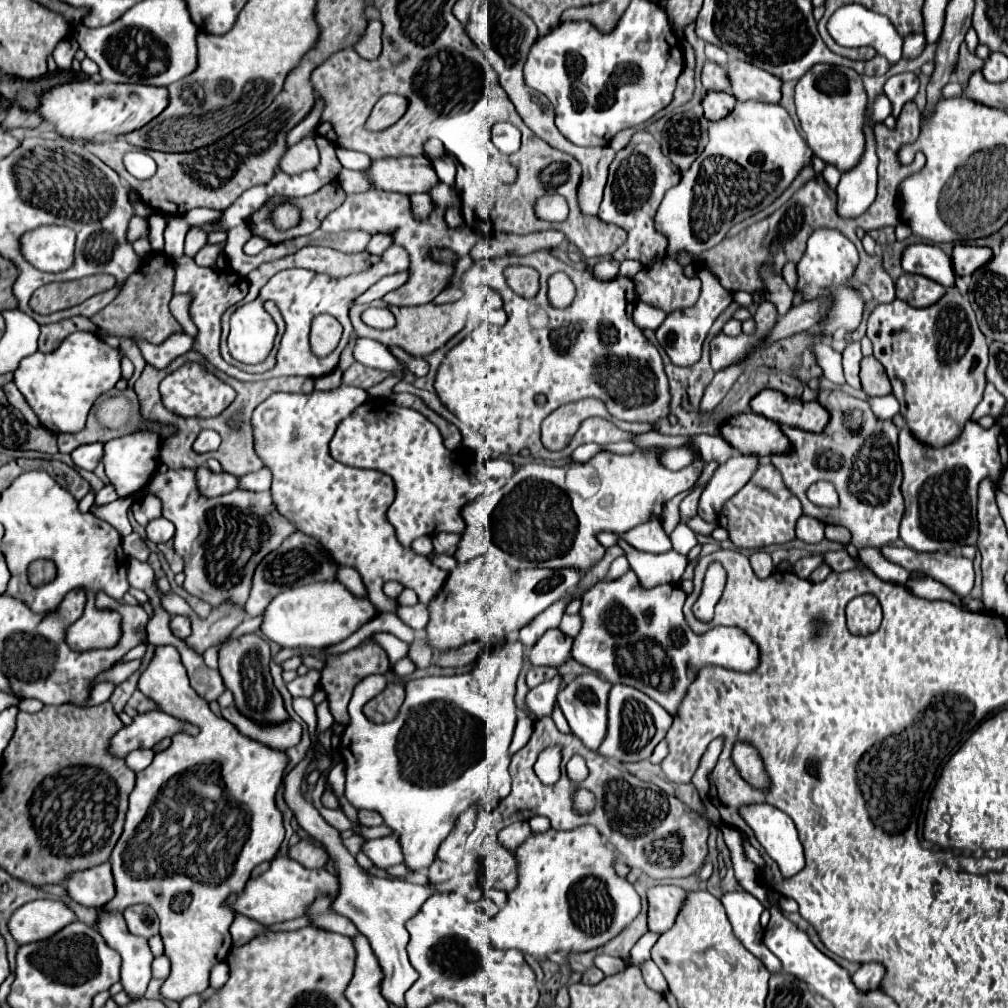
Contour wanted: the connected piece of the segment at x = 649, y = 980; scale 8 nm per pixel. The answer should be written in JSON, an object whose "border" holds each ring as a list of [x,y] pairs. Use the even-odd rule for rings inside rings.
{"border":[[[645,960],[639,968],[641,968],[641,972],[643,972],[645,984],[647,984],[651,990],[661,992],[661,994],[665,994],[665,992],[667,992],[667,982],[665,982],[665,978],[663,978],[661,970],[655,966],[655,962],[653,962],[653,960]]]}

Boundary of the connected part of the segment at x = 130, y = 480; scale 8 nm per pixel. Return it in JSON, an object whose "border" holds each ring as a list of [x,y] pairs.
{"border":[[[137,432],[104,444],[105,474],[121,498],[133,496],[145,488],[159,466],[159,436],[157,433]]]}

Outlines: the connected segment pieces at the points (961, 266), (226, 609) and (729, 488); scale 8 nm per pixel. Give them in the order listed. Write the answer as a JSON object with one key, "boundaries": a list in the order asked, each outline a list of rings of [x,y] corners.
{"boundaries":[[[[955,246],[951,250],[951,264],[957,276],[969,276],[973,274],[979,266],[983,266],[987,260],[991,260],[991,250],[989,248],[977,248],[977,246]]],[[[223,602],[223,606],[215,606],[211,614],[201,620],[197,614],[191,618],[191,634],[185,638],[185,642],[199,654],[203,654],[209,646],[215,646],[223,642],[235,626],[239,626],[245,620],[247,612],[241,606],[231,606],[231,602]]],[[[735,454],[723,462],[699,498],[699,516],[705,522],[715,522],[723,504],[749,482],[757,466],[759,458],[755,454]]]]}

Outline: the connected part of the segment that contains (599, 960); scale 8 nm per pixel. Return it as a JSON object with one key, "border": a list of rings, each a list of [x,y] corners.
{"border":[[[607,954],[595,956],[595,966],[597,966],[603,974],[607,974],[607,976],[617,974],[617,972],[621,972],[621,970],[627,968],[627,964],[625,964],[621,958],[613,958],[613,956],[607,956]]]}

